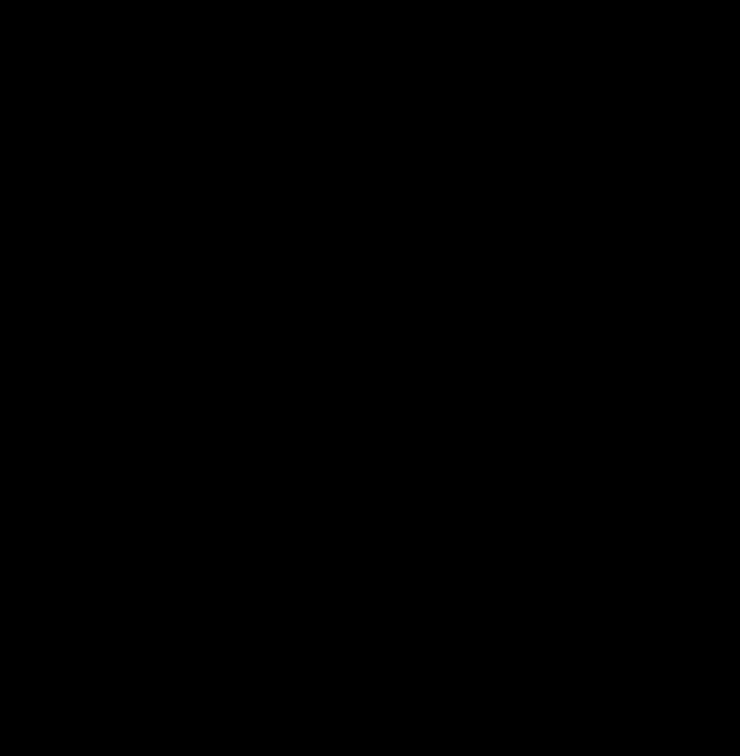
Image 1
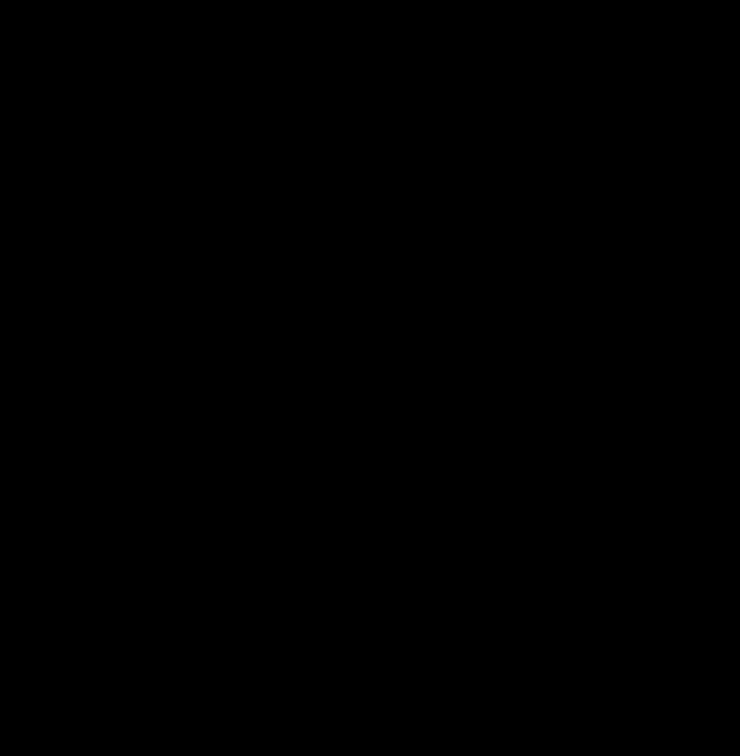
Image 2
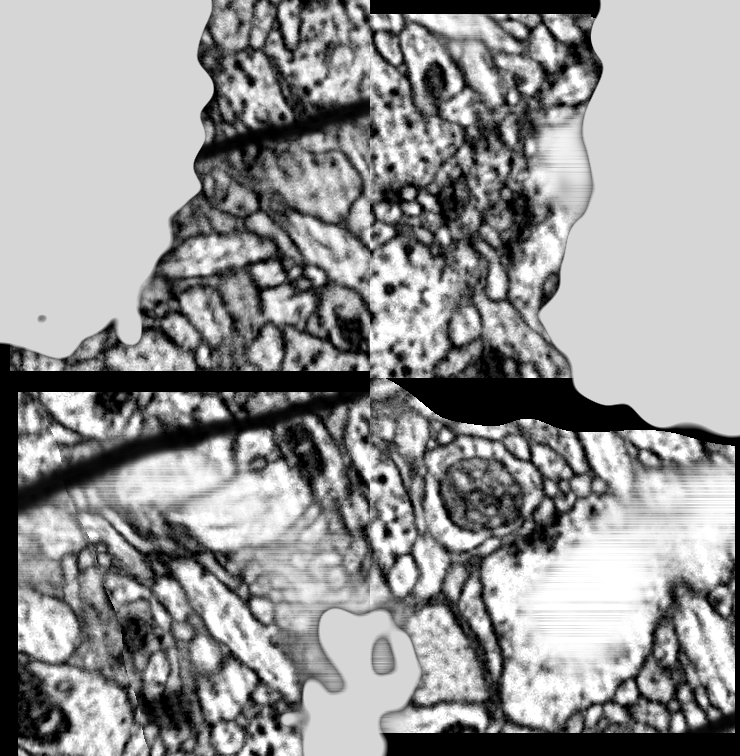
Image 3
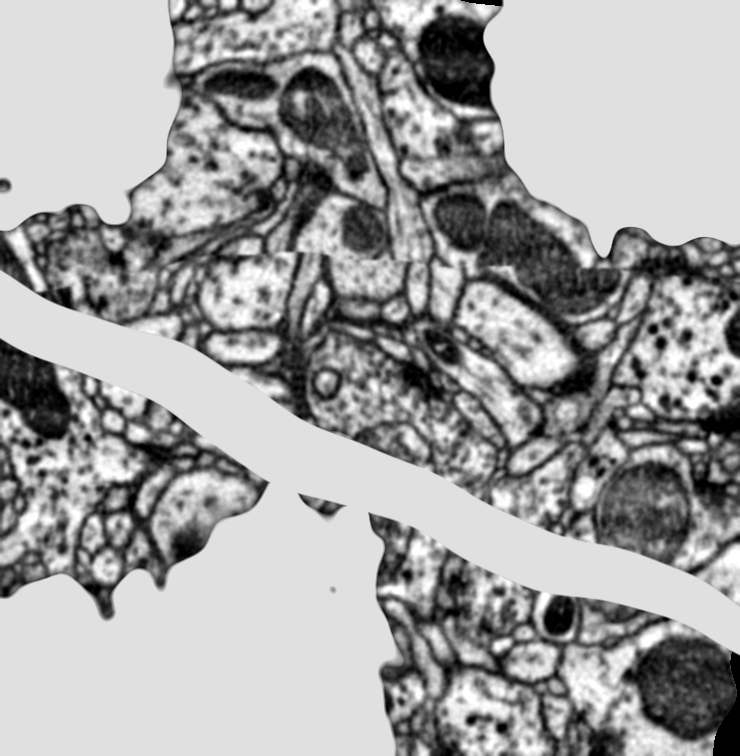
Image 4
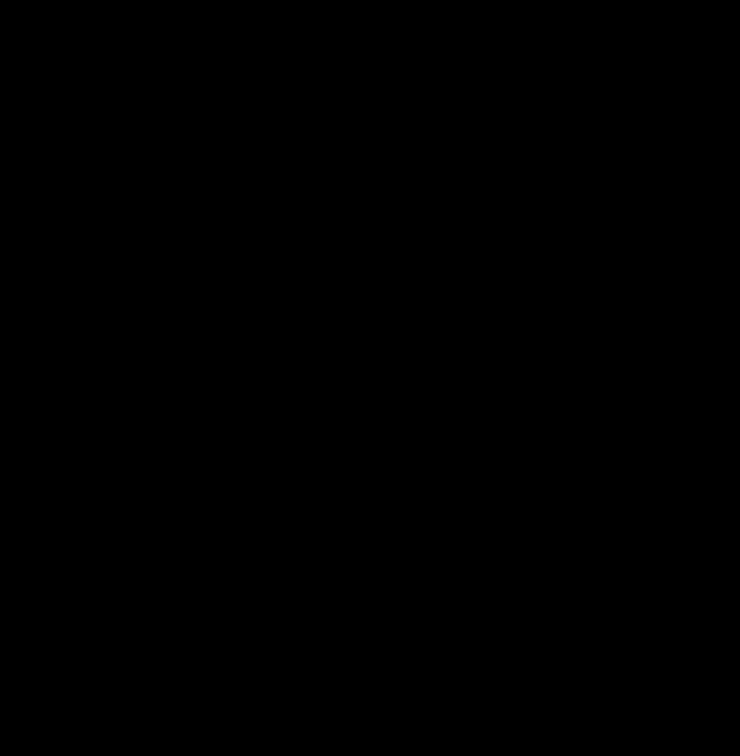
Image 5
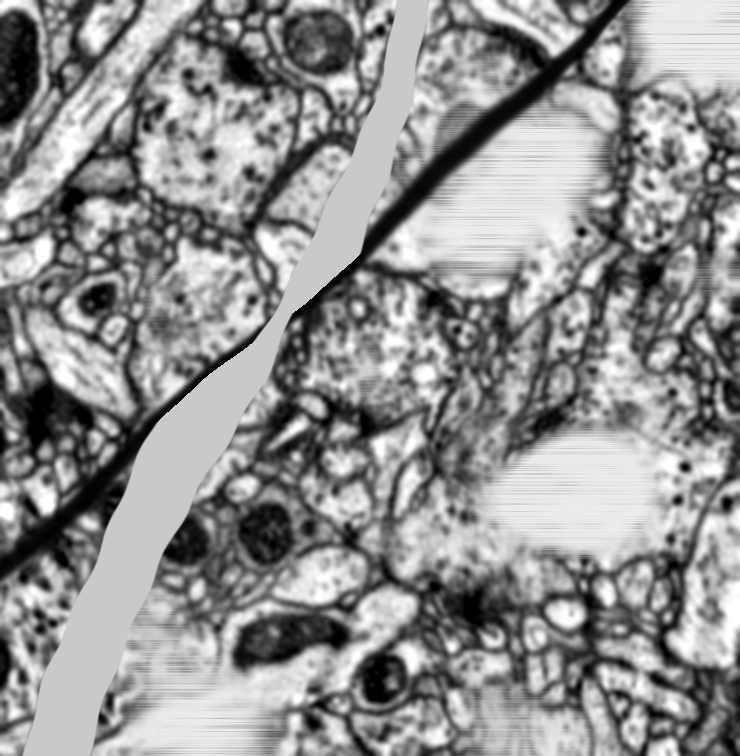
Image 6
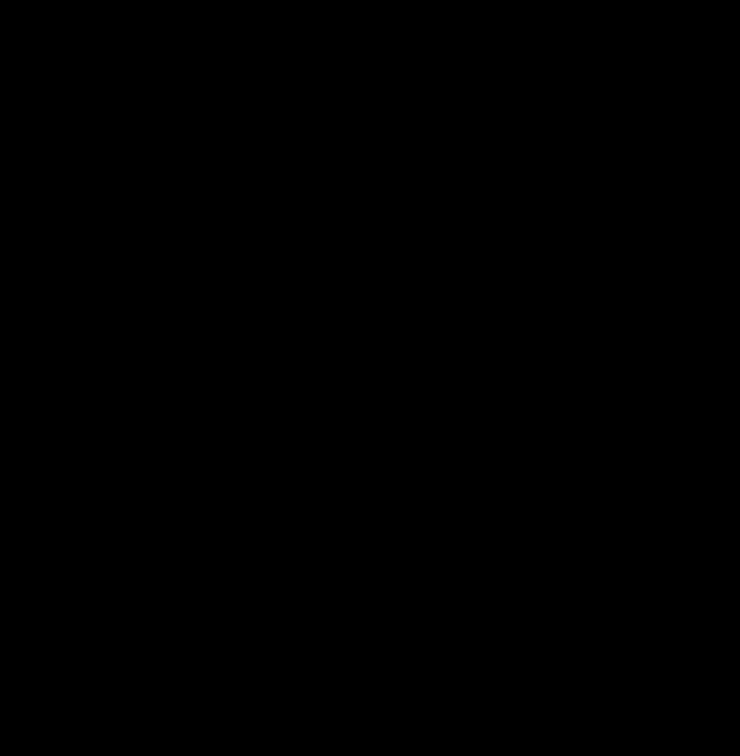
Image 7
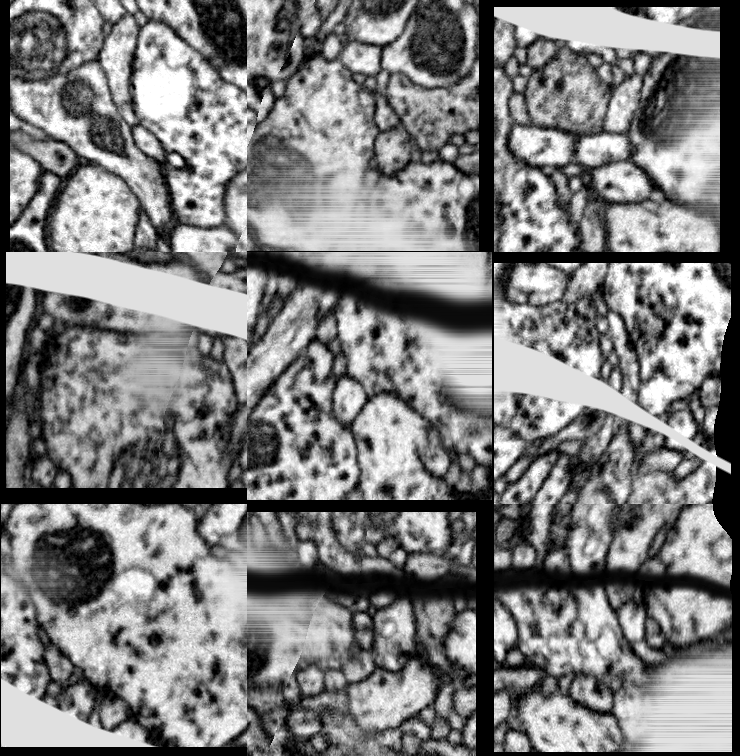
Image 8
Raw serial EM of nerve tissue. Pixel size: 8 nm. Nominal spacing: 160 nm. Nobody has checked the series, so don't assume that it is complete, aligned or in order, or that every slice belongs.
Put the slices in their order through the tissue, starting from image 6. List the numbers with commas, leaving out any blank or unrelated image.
6, 3, 8, 4

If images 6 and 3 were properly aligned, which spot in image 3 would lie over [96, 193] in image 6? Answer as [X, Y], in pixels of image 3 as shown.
[666, 689]

